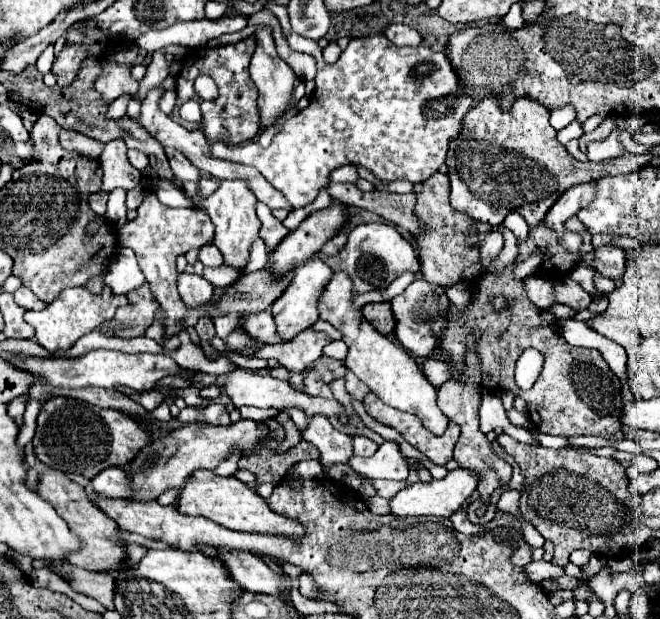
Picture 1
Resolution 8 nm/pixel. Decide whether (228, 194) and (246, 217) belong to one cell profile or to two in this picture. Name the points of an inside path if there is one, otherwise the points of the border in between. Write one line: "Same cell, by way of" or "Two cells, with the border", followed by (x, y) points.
Same cell, by way of (234, 213)

